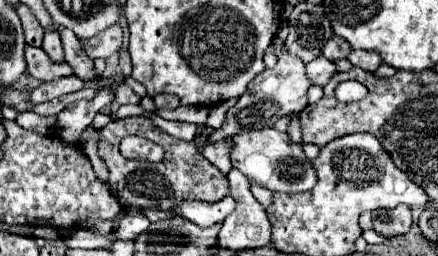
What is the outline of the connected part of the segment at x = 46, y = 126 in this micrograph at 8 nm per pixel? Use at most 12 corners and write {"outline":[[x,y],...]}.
{"outline":[[26,111],[16,117],[24,129],[42,135],[56,131],[56,115]]}

